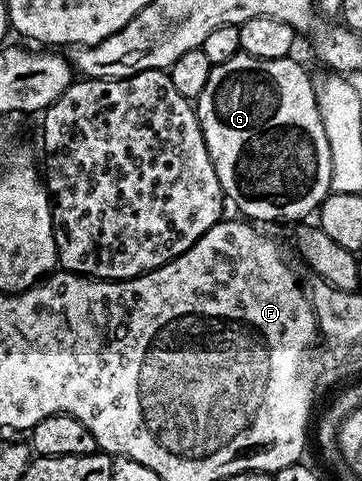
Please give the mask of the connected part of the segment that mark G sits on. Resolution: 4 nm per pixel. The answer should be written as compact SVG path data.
M243 53L230 57L230 61L213 66L206 89L202 89L194 103L220 188L230 203L244 214L241 216L245 220L257 224L295 224L307 220L307 215L311 211L313 214L332 191L330 141L326 141L326 129L322 129L322 117L318 113L316 83L308 76L307 69L294 60L292 57L263 59Z

